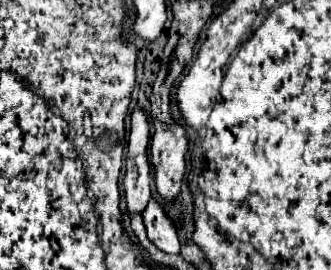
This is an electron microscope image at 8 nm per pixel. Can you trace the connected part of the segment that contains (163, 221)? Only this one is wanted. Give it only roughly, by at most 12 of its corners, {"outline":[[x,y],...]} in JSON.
{"outline":[[156,198],[142,212],[148,238],[164,252],[178,254],[174,222]]}

